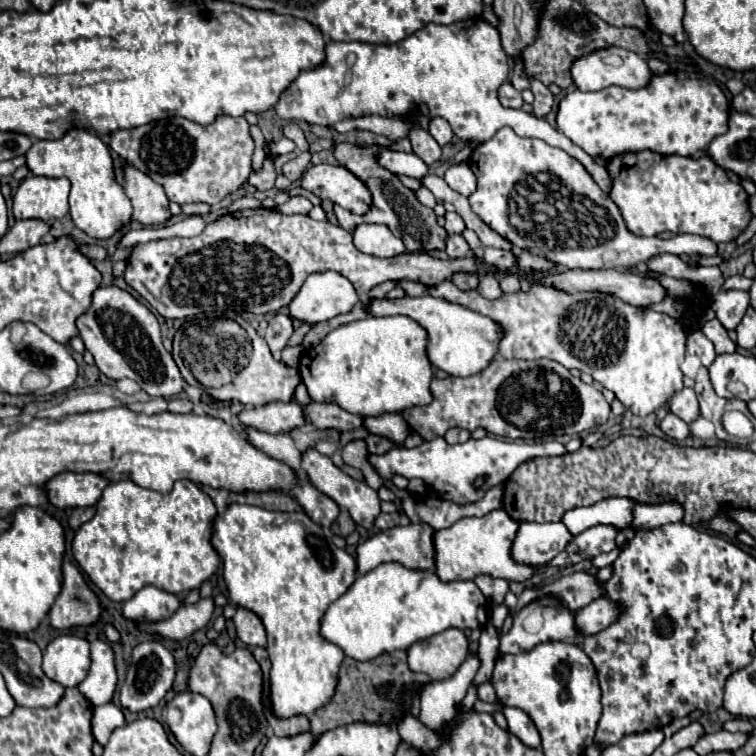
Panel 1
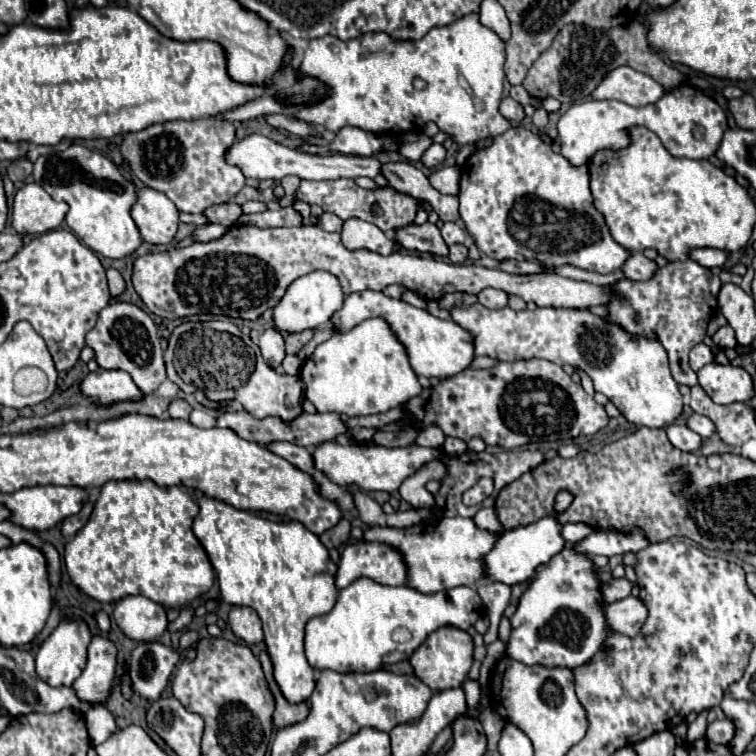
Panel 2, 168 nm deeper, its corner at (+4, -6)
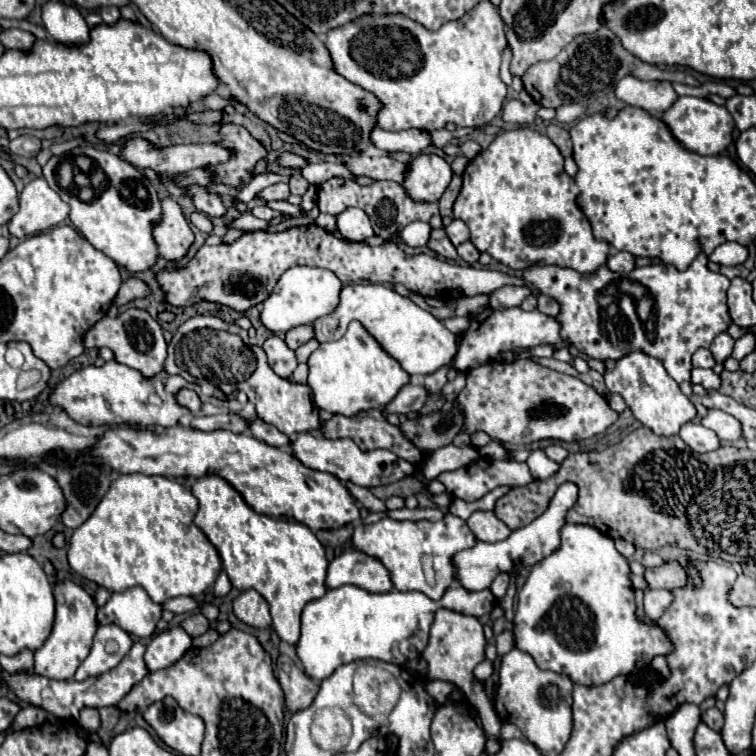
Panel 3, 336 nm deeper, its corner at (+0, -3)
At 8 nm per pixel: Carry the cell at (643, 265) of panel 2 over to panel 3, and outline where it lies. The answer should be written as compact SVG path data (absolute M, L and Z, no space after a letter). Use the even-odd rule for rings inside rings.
M612 252L606 266L614 272L628 274L628 272L632 272L632 268L636 268L636 258L630 252Z

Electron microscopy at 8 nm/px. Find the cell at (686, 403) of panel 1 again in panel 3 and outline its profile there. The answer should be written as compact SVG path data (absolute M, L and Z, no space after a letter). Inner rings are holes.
M708 410L708 414L702 418L702 426L714 430L720 440L734 442L734 440L742 438L740 422L722 410Z

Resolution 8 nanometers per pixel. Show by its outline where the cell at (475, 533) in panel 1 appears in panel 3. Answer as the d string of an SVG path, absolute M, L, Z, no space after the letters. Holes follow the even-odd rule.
M450 512L438 520L438 522L398 522L392 518L382 518L374 524L356 524L354 536L352 536L354 548L376 556L382 560L382 564L390 570L392 582L396 590L418 590L430 596L432 600L440 600L444 592L456 582L456 568L454 568L454 556L456 552L462 552L466 548L472 548L476 544L474 532L468 528L466 520L452 516ZM428 554L432 558L432 568L436 572L436 586L430 586L424 570L422 570L422 556Z

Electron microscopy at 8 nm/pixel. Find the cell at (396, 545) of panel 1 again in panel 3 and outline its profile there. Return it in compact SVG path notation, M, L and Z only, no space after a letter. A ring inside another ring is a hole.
M356 548L344 550L328 566L326 586L338 588L344 584L356 584L368 592L390 592L394 588L388 568Z

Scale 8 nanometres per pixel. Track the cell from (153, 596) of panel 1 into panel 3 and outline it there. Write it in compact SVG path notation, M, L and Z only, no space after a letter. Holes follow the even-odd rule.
M128 588L126 592L112 594L112 598L98 610L100 624L116 624L128 634L148 638L154 634L162 606L156 604L144 588Z

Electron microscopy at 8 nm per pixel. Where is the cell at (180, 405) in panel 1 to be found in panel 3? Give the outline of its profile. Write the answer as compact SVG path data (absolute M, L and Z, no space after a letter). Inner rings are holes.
M180 390L178 394L176 394L176 400L178 400L178 404L180 406L184 406L184 408L188 408L192 414L198 414L200 412L200 398L198 398L198 394L194 392L194 390Z

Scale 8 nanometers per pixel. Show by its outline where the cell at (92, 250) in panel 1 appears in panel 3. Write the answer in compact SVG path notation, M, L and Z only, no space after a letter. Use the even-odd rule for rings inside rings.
M130 276L128 280L122 282L122 286L120 286L120 290L118 290L116 298L114 298L114 304L116 306L124 306L134 298L144 298L146 294L148 294L148 286L140 278Z

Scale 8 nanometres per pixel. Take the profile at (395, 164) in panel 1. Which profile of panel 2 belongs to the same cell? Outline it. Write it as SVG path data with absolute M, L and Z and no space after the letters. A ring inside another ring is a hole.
M248 135L244 139L238 139L232 143L232 147L224 155L228 165L238 167L246 177L254 179L282 179L286 175L296 175L300 179L340 179L340 177L370 177L374 179L380 173L380 161L376 157L358 157L358 155L342 155L342 153L332 153L332 155L312 155L304 153L298 149L284 147L264 135Z

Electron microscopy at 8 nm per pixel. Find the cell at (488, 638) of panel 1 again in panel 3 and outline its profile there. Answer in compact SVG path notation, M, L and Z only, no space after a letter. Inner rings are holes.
M506 572L498 574L498 578L490 586L490 592L494 594L494 598L498 598L498 600L504 598L506 596L506 590L508 590L508 584L510 584L510 574L506 574Z

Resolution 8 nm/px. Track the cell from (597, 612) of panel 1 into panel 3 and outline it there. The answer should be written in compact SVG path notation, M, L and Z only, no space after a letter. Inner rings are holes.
M668 590L644 592L644 614L652 622L656 622L670 604L672 604L672 592L668 592Z

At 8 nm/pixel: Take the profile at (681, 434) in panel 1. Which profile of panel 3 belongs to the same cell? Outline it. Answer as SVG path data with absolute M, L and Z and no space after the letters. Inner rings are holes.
M694 422L684 424L678 436L696 452L712 452L720 446L720 440L712 430L704 428L702 424L694 424Z

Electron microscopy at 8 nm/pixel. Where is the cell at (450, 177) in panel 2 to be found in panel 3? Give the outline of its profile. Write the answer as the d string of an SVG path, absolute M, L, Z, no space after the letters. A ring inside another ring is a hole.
M422 154L410 162L404 188L414 200L436 202L452 180L450 164L440 156Z

